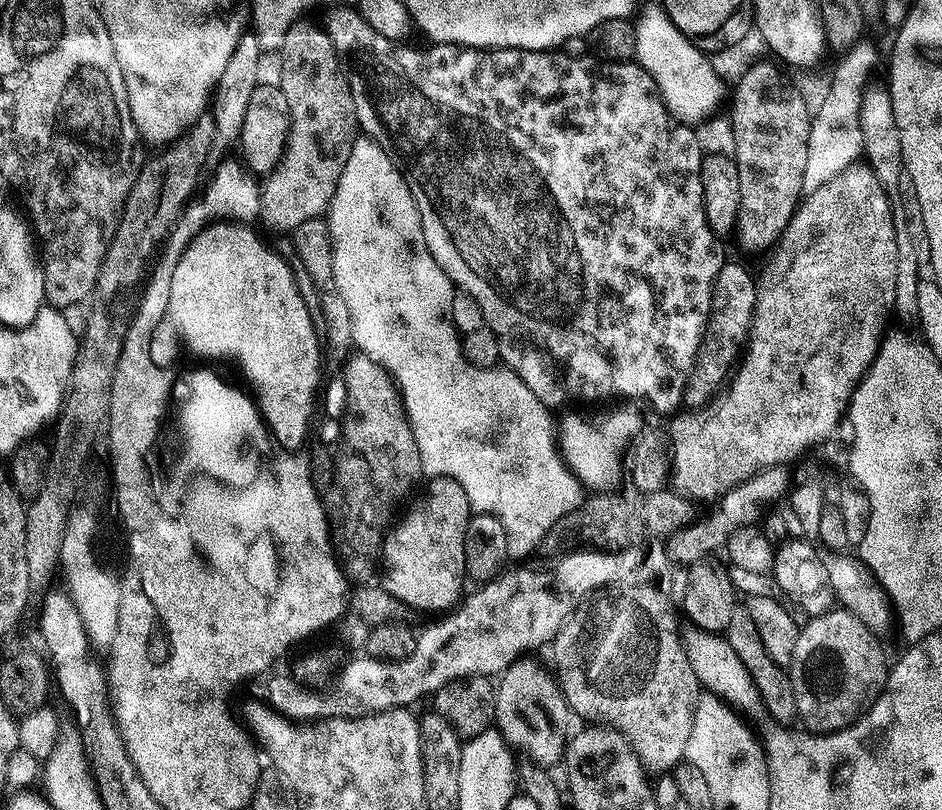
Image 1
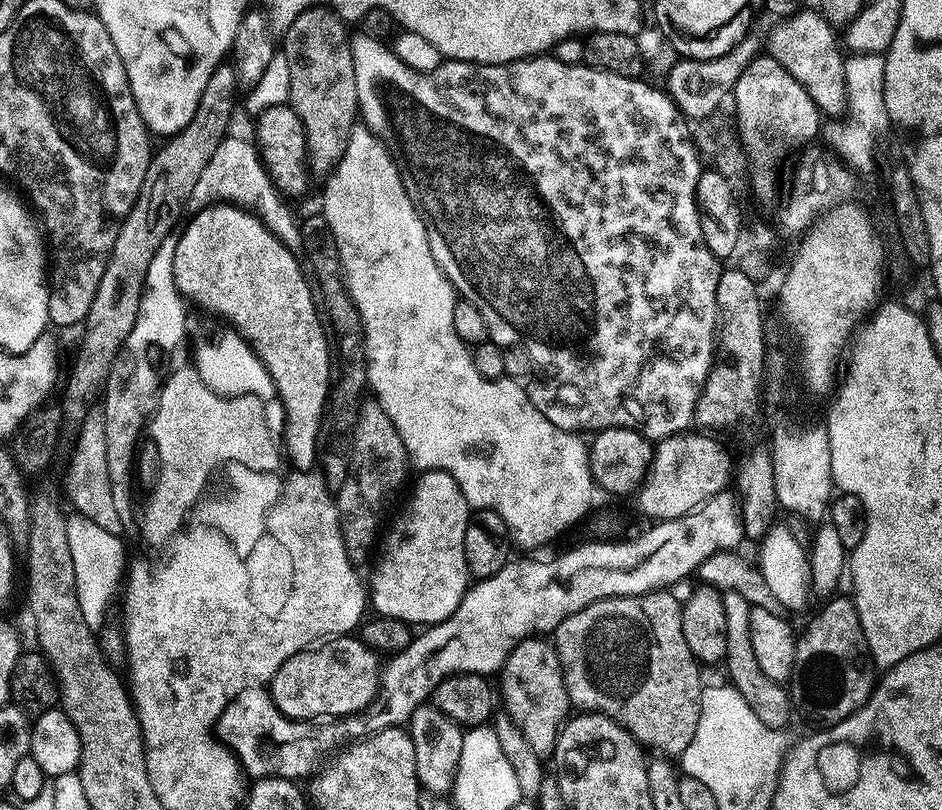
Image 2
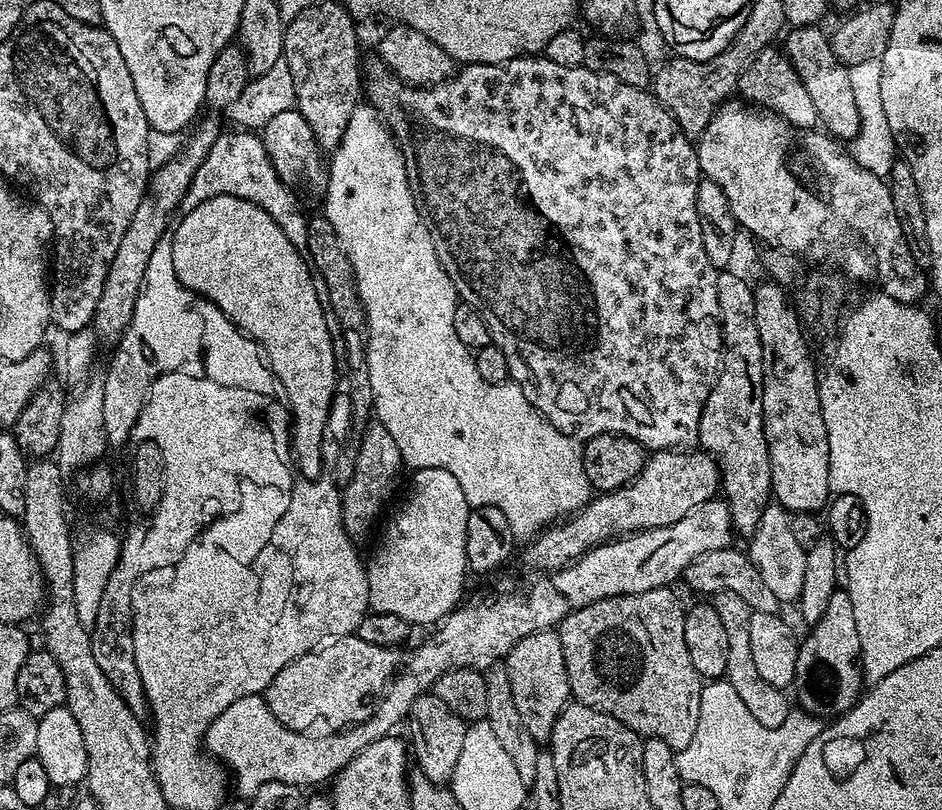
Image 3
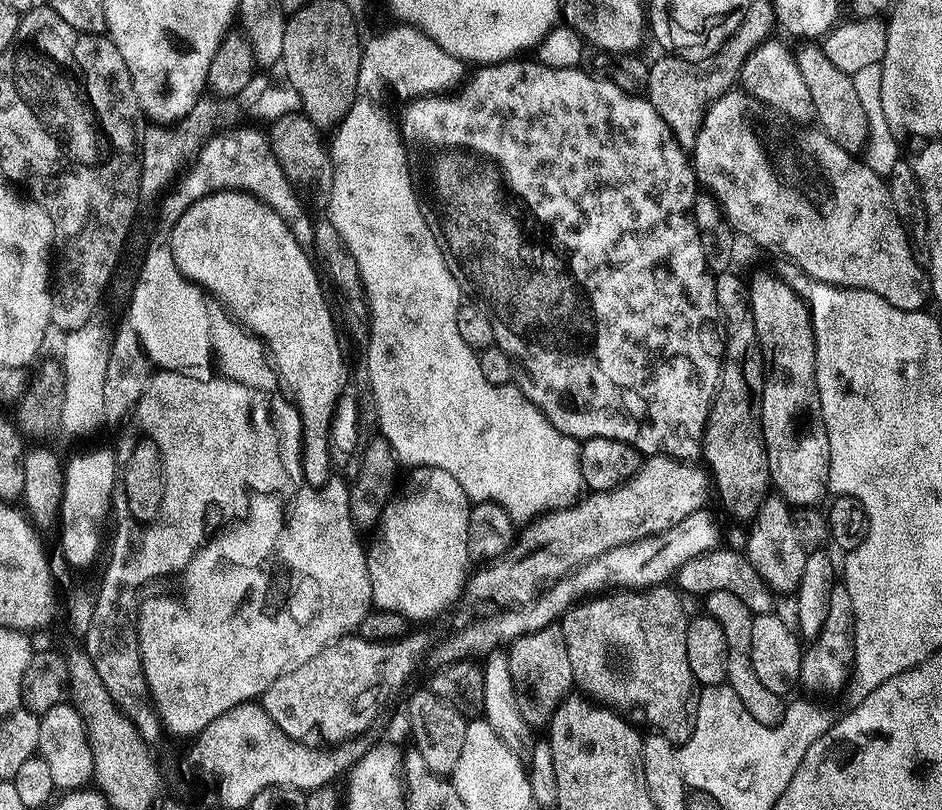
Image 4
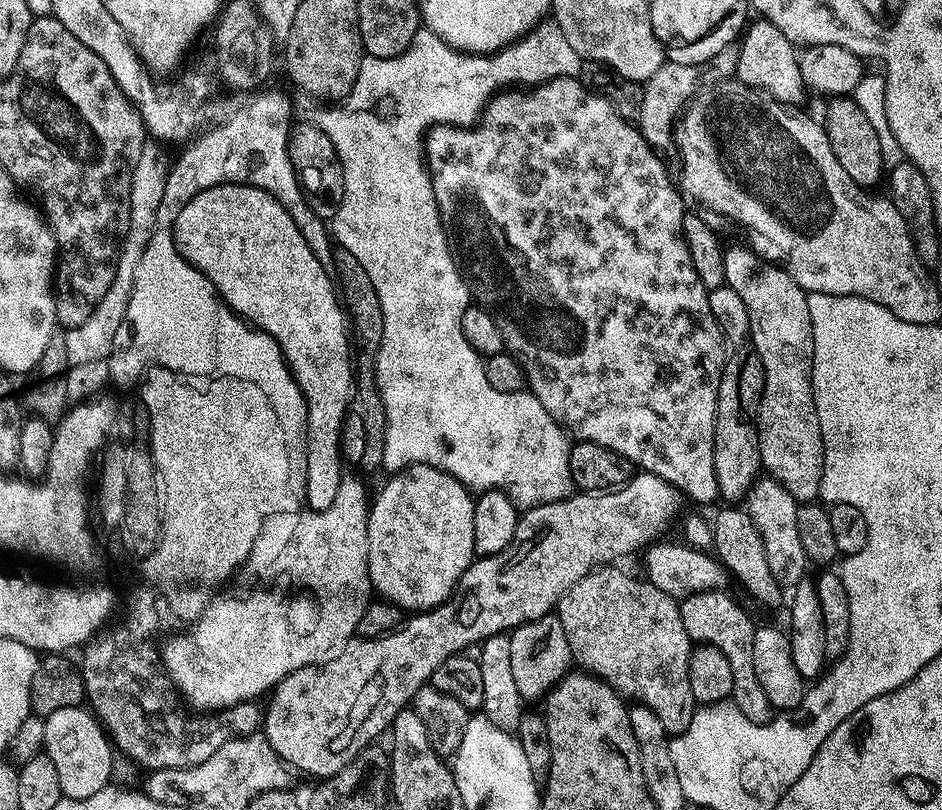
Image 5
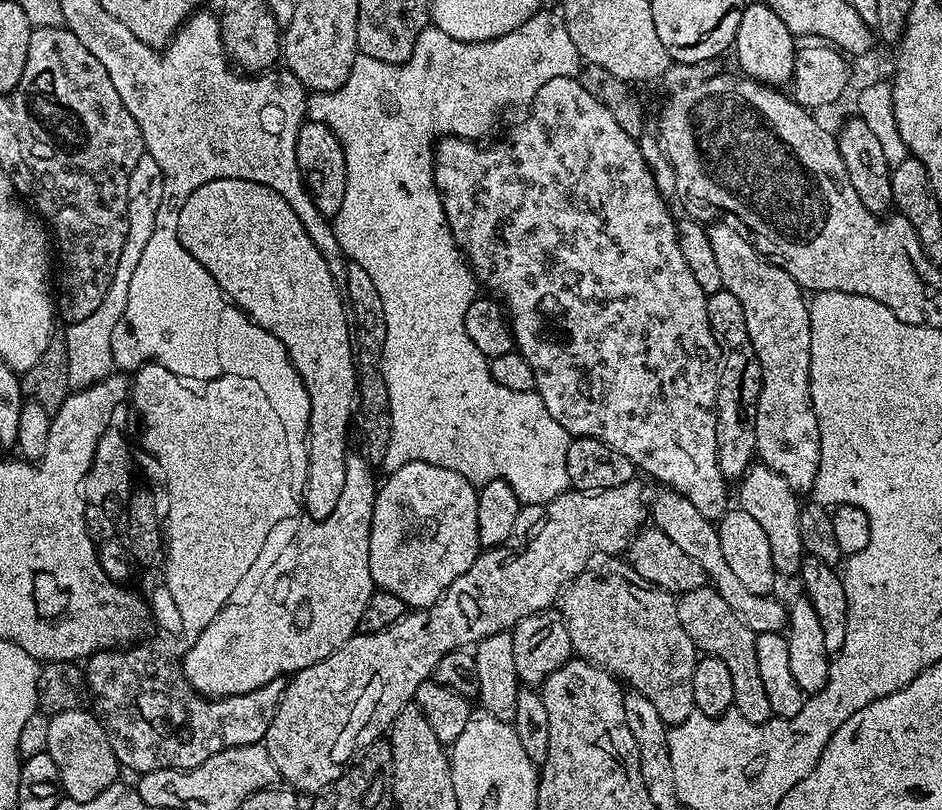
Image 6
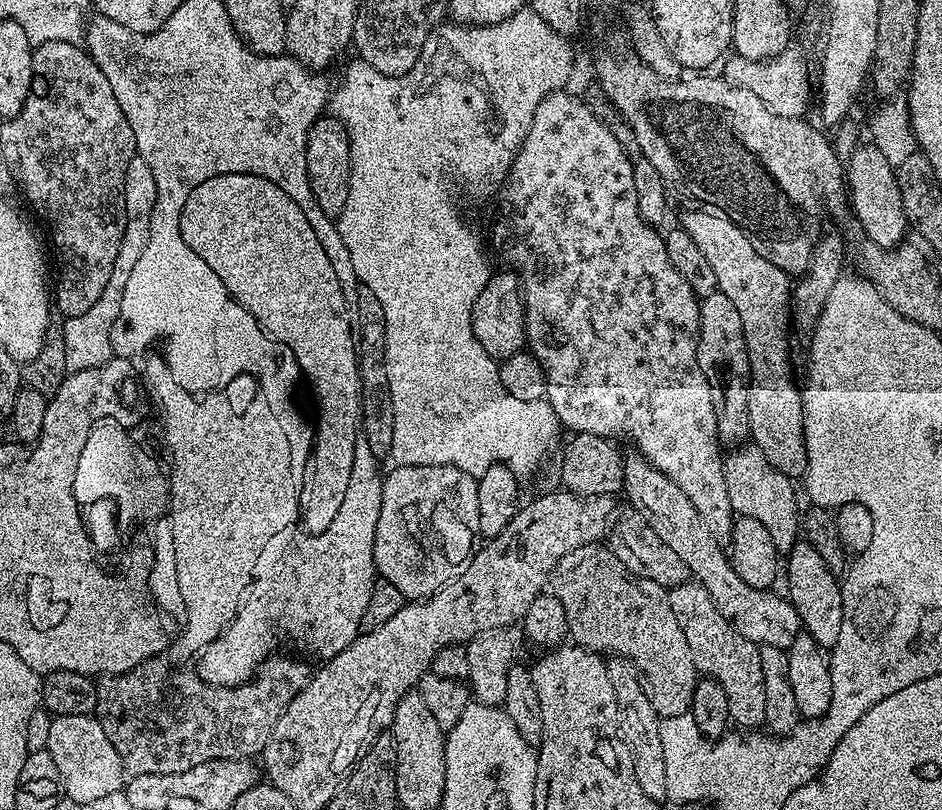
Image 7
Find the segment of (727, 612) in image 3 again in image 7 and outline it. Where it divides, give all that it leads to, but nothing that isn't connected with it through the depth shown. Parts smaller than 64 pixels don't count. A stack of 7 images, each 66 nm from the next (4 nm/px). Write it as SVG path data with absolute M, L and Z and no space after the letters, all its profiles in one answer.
M687 582L678 585L677 588L669 591L668 597L670 607L674 610L674 618L678 618L678 626L682 626L682 634L686 634L686 646L690 646L690 654L697 673L709 680L716 680L722 686L722 690L726 690L731 723L744 730L759 729L766 718L766 682L762 678L760 648L754 642L742 638L742 634L738 634L738 630L734 630L734 626L730 626L726 618L722 618L718 606L714 606L710 594L700 583Z

